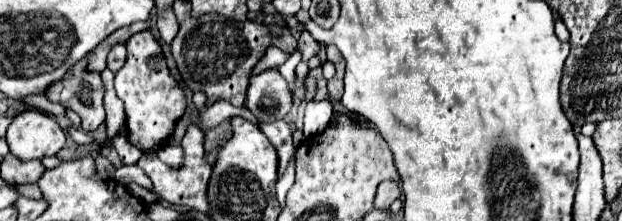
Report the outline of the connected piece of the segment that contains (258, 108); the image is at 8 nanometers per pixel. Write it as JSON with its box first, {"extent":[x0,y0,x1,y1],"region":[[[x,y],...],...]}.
{"extent":[247,69,291,121],"region":[[[267,69],[251,77],[247,107],[259,121],[279,121],[289,113],[291,105],[291,91],[279,69]]]}

